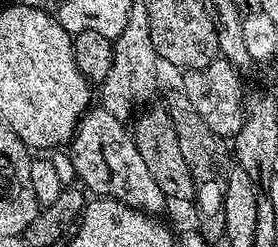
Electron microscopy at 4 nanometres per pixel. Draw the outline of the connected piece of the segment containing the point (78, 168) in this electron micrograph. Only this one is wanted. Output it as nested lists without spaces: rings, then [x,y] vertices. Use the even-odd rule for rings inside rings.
[[[103,108],[89,109],[76,123],[70,141],[70,155],[76,177],[85,191],[93,190],[93,195],[117,198],[130,208],[143,210],[149,216],[163,215],[160,213],[166,201],[164,188],[154,180],[154,176],[150,176],[142,160],[142,152],[138,152],[129,127],[121,119],[110,116],[110,112]]]

